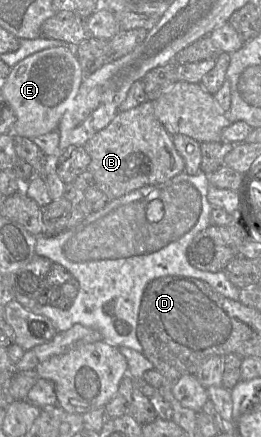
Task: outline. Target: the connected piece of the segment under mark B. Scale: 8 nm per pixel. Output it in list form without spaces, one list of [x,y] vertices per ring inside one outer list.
[[[145,101],[127,111],[118,111],[113,120],[83,147],[90,157],[87,169],[93,176],[94,185],[109,200],[117,199],[145,186],[164,183],[185,170],[184,160],[175,149],[171,135],[155,117],[154,105],[151,101]]]

